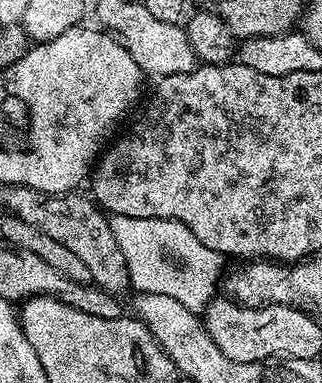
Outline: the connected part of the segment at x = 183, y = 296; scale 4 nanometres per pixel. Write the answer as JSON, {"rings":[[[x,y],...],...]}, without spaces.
{"rings":[[[111,216],[110,222],[136,293],[169,294],[169,298],[177,298],[177,302],[192,310],[206,305],[216,295],[215,287],[220,287],[225,276],[225,258],[202,244],[189,226],[165,218],[129,216]]]}

